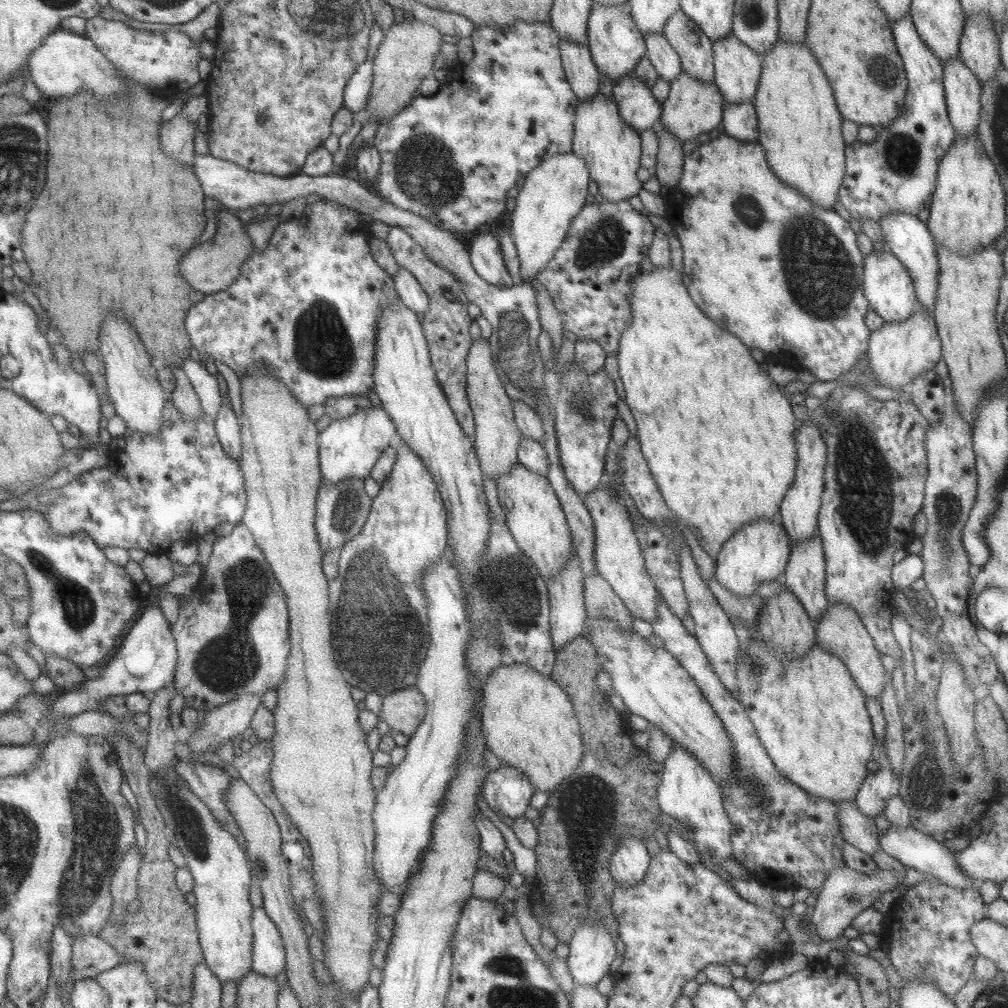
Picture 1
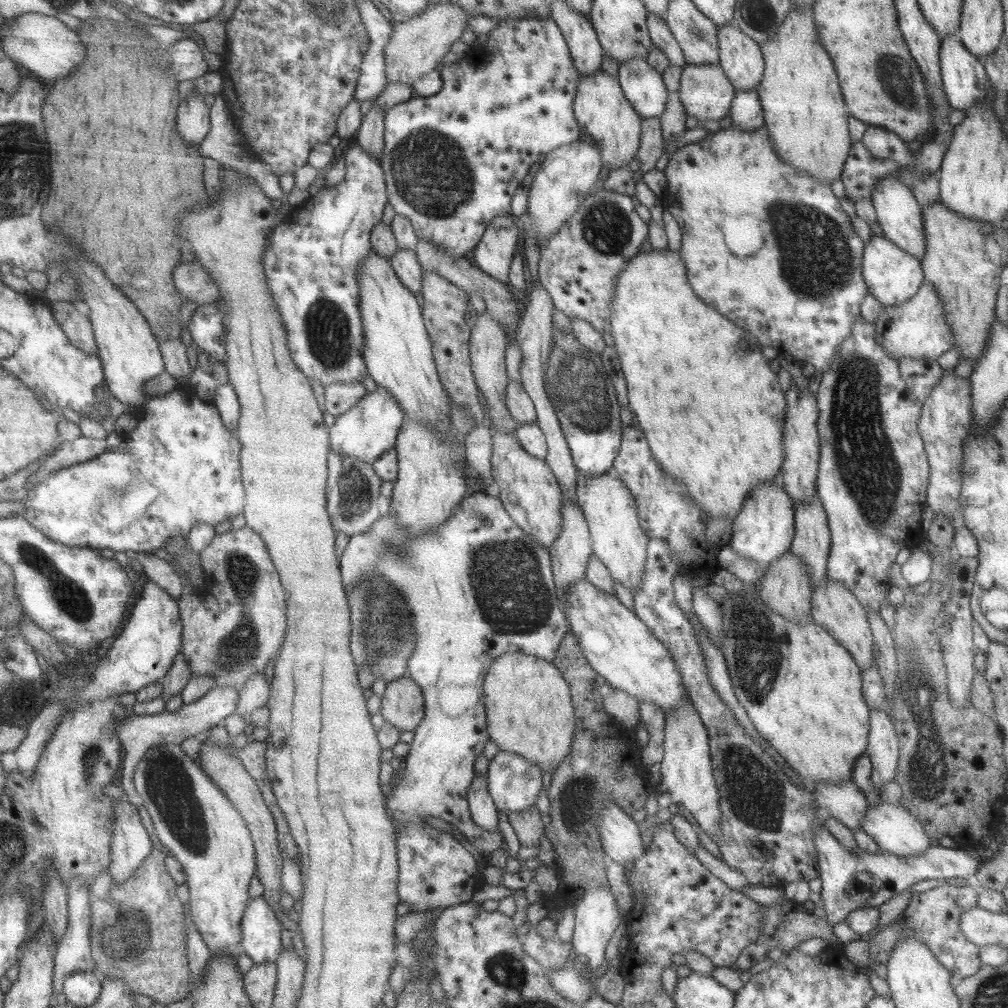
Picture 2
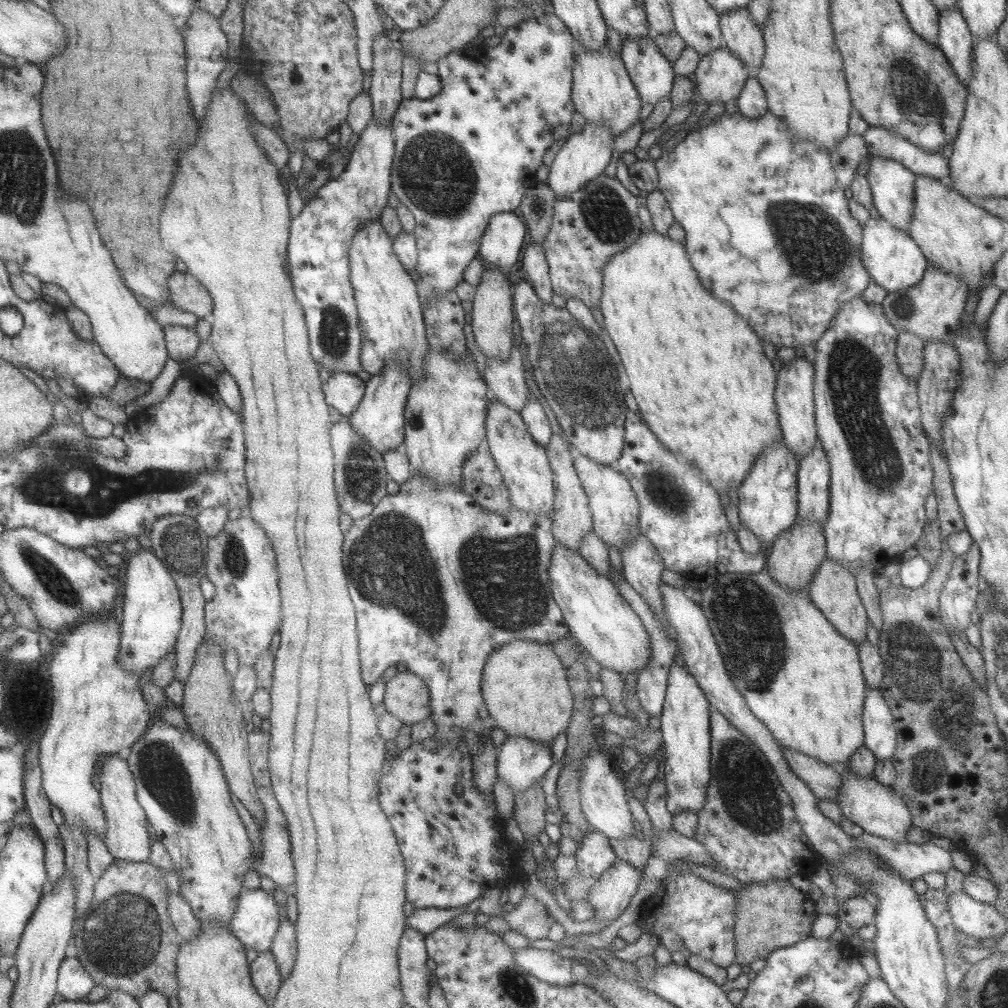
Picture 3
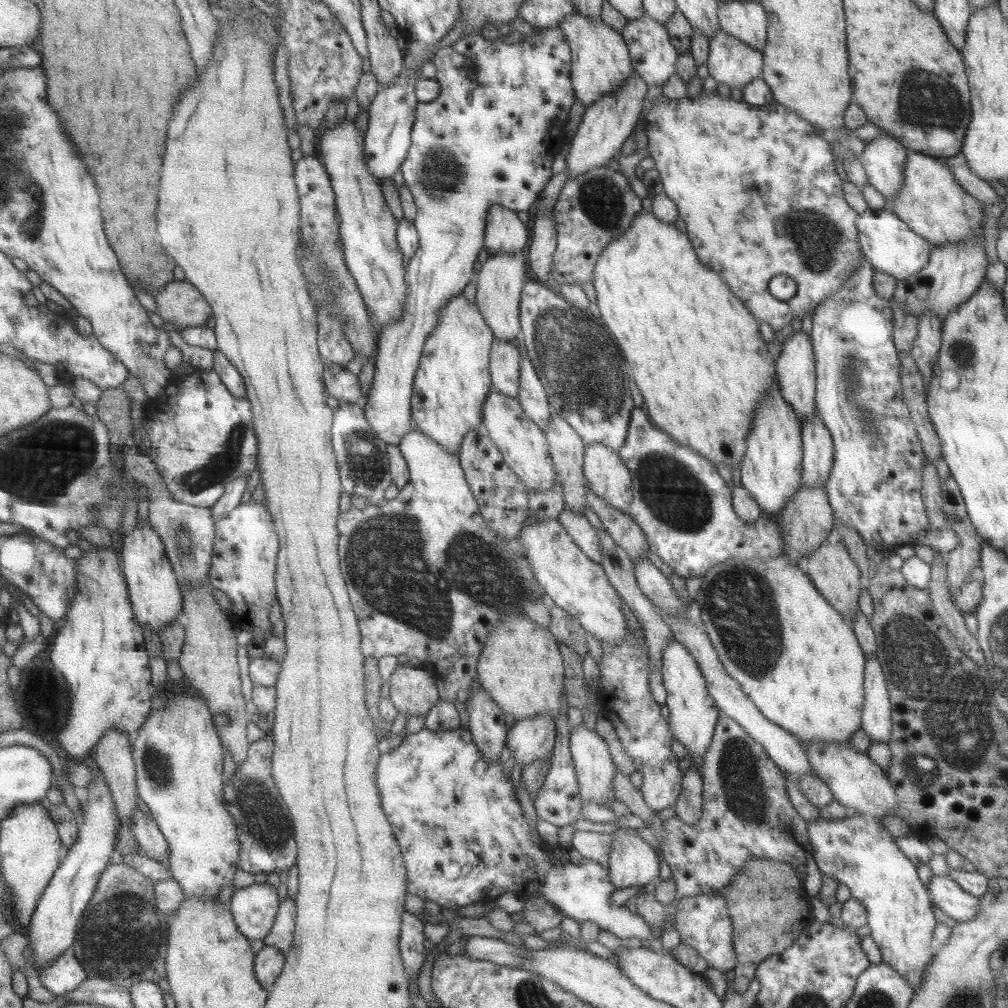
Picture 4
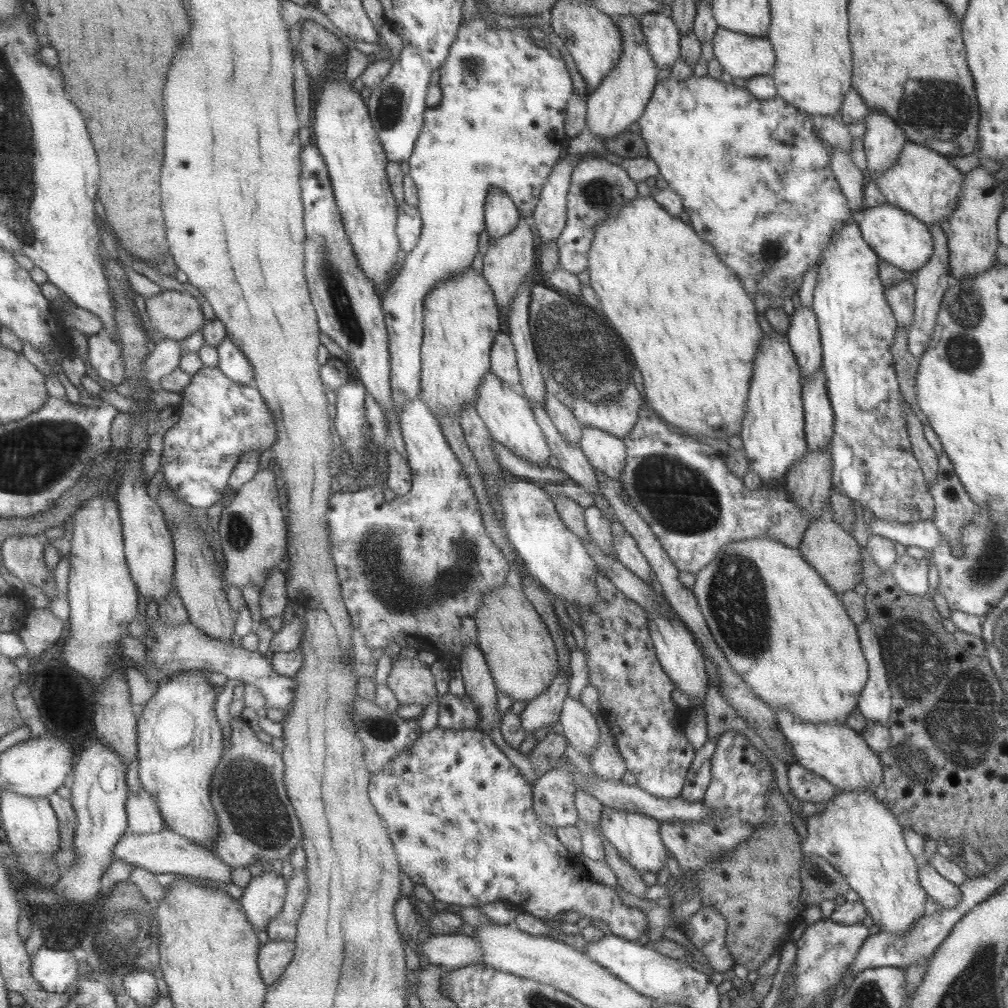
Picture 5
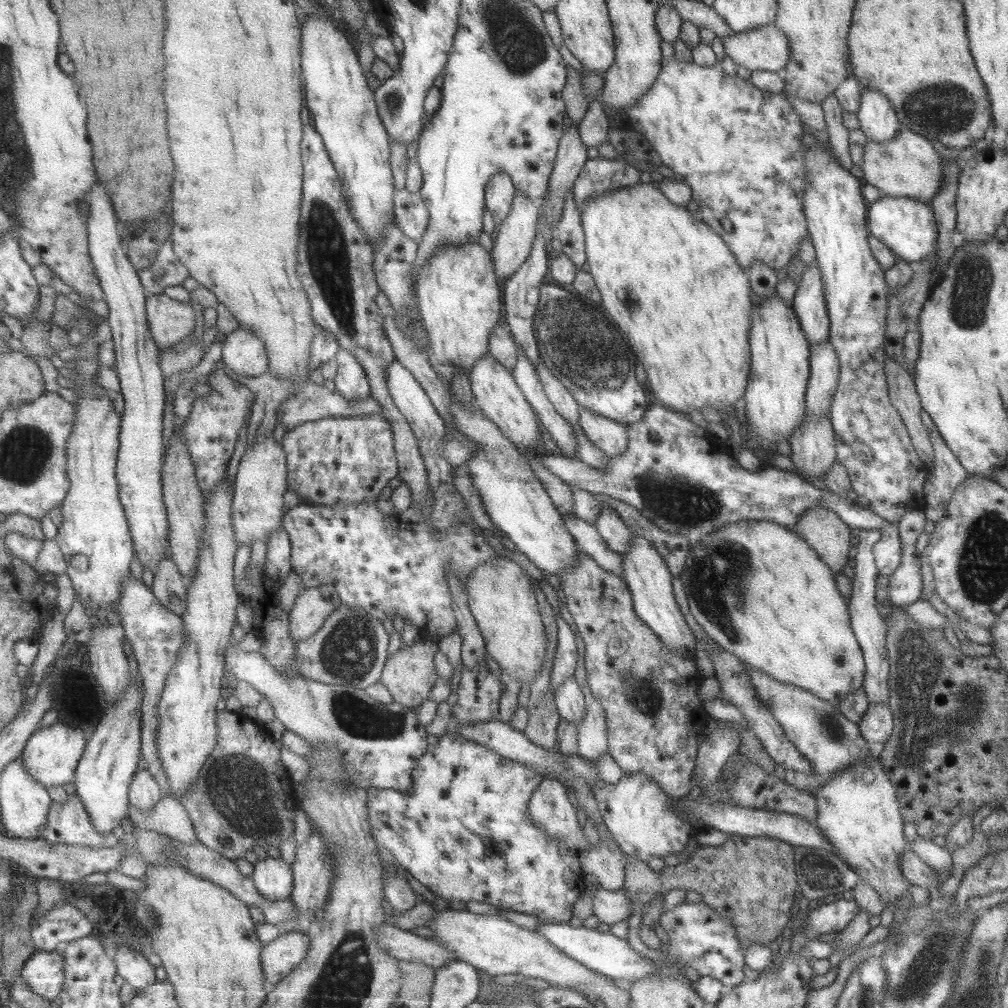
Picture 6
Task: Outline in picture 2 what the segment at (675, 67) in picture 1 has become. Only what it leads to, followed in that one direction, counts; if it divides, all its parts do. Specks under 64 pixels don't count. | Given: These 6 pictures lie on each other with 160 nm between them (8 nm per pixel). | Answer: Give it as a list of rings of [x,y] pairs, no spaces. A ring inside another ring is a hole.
[[[647,12],[646,26],[652,46],[656,46],[670,62],[671,66],[684,66],[684,56],[678,42],[673,38],[671,31],[667,29],[664,18],[657,17]]]

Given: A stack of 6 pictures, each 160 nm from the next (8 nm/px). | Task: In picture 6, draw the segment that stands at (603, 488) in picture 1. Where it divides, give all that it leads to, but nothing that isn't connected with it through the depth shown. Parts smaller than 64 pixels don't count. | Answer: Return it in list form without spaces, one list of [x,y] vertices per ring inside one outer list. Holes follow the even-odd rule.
[[[580,408],[577,424],[587,441],[599,448],[609,459],[619,456],[628,444],[628,426],[593,415],[587,409]]]

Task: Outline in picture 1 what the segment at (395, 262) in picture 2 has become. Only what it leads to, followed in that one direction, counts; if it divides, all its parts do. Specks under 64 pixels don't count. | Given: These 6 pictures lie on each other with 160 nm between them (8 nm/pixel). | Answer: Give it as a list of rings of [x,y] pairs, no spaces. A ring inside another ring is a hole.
[[[398,267],[392,279],[398,300],[419,317],[424,316],[428,311],[429,299],[415,277],[408,270]]]

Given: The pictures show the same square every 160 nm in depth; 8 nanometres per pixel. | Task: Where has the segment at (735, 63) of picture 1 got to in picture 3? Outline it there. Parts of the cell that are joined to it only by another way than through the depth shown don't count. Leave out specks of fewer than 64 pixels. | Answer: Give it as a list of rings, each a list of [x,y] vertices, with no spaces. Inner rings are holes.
[[[746,7],[730,10],[719,18],[724,46],[741,61],[748,78],[756,78],[764,57],[762,30],[749,19]]]

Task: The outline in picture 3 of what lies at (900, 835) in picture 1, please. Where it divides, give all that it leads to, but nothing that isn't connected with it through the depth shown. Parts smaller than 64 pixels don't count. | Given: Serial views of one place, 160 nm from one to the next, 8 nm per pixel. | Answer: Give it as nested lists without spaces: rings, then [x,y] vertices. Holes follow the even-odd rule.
[[[846,764],[843,769],[842,785],[836,794],[837,804],[842,816],[860,826],[867,834],[886,838],[895,843],[905,843],[906,830],[912,826],[908,806],[901,800],[892,787],[879,784],[873,776],[859,778],[854,772],[848,770]]]

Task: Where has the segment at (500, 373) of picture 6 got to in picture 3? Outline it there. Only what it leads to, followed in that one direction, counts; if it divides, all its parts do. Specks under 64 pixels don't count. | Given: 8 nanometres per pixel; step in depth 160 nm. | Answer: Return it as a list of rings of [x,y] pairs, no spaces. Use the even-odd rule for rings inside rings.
[[[498,401],[488,404],[485,412],[485,429],[486,436],[483,446],[490,452],[497,470],[501,473],[501,482],[507,487],[511,507],[529,515],[552,515],[554,488],[546,449],[531,439],[531,434],[527,433],[527,427],[525,427],[520,414]]]

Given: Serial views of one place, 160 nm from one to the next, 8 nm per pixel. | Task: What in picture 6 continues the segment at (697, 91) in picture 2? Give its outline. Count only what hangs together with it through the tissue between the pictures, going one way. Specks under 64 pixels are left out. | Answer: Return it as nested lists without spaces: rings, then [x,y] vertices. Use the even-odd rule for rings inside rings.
[[[773,24],[721,38],[724,54],[741,68],[779,73],[787,64],[785,35]]]

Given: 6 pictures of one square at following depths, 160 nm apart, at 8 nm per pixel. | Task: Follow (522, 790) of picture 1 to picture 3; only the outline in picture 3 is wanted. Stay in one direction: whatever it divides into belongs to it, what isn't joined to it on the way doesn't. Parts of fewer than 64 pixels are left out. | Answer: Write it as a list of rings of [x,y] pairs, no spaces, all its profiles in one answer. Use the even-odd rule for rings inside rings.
[[[506,737],[497,748],[496,778],[500,782],[504,782],[513,794],[517,794],[531,786],[534,782],[541,781],[545,771],[552,764],[550,754],[549,743],[535,742],[534,740],[521,737]]]

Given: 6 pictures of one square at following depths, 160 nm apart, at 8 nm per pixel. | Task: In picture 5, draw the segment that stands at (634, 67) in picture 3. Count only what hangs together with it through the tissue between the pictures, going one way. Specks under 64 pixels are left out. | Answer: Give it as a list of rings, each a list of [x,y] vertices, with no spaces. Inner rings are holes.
[[[657,11],[639,16],[639,27],[656,70],[671,67],[679,57],[680,34],[669,19],[668,12]]]

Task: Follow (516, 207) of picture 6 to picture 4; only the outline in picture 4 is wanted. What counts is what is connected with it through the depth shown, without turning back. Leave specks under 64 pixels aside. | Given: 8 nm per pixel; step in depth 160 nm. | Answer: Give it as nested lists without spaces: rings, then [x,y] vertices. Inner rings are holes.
[[[521,251],[515,254],[512,252],[491,253],[490,257],[478,268],[474,305],[489,327],[494,340],[514,342],[519,338],[519,299],[521,287],[526,281],[525,257]]]

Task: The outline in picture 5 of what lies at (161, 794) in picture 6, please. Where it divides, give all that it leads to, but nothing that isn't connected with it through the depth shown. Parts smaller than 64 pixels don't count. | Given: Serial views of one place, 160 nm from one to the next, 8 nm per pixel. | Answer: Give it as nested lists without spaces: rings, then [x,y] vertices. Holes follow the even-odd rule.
[[[142,785],[138,793],[129,796],[127,812],[129,832],[131,833],[151,834],[167,828],[155,799]]]

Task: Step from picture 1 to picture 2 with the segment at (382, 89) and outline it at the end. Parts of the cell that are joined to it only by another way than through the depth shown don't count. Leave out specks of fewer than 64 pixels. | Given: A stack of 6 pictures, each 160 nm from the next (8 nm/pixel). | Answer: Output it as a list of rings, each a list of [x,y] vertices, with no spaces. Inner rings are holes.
[[[450,2],[427,6],[421,16],[409,18],[405,22],[397,22],[392,27],[384,52],[384,75],[389,87],[412,86],[420,75],[431,72],[451,44],[459,40],[467,26],[467,12]]]

